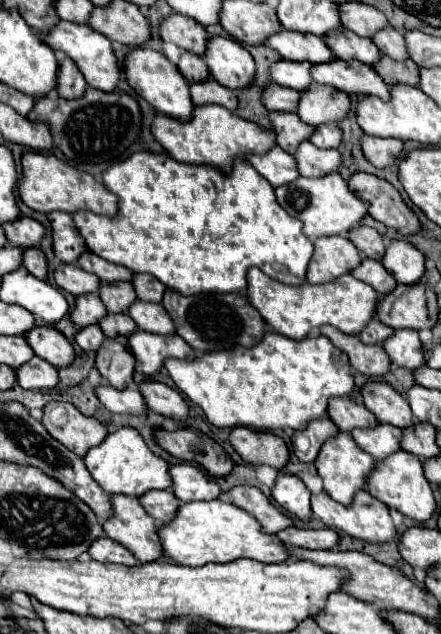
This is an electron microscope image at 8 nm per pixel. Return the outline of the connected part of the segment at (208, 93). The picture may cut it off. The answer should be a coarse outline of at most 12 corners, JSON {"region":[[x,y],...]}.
{"region":[[210,82],[190,84],[196,106],[238,108],[238,94]]}

